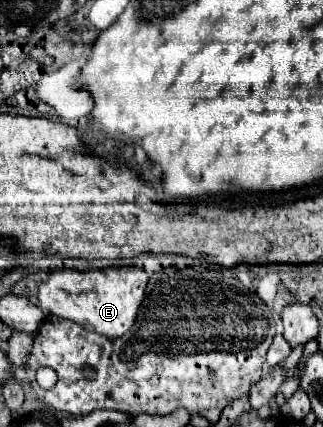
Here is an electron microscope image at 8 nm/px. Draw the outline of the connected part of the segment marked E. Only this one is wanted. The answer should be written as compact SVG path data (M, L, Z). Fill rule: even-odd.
M137 267L127 269L97 269L97 271L53 271L45 283L39 285L39 307L45 315L71 319L87 331L117 339L127 333L137 317L139 305L145 297L147 273Z

